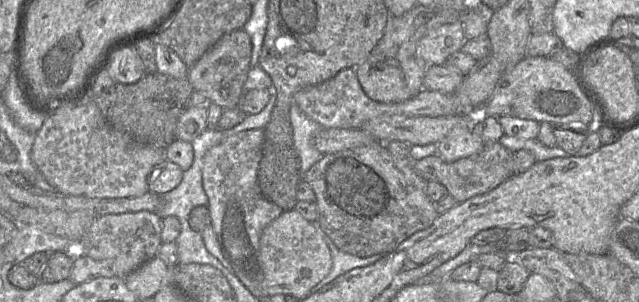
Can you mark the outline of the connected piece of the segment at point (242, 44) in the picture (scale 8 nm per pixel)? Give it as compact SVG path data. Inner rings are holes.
M236 29L223 35L195 64L188 68L187 79L193 90L207 97L223 109L238 107L243 86L250 70L252 42L243 29Z

